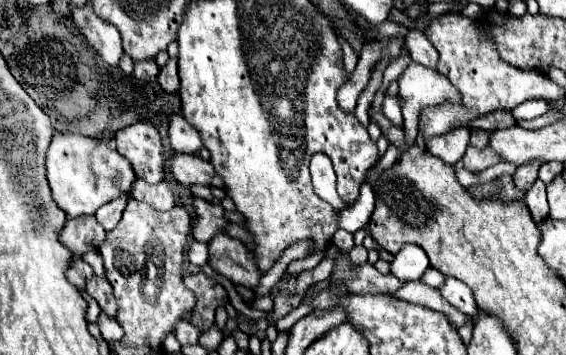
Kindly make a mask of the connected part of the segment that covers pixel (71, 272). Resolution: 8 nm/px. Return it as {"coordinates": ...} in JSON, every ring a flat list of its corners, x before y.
{"coordinates":[[74,257,74,259,72,259,72,265,70,265,68,271,66,271,68,281,70,281,76,289,80,289,80,291,86,289,86,281,88,281,88,277,92,277,92,275,94,275,92,267,90,267,84,259,80,259,80,257]]}

